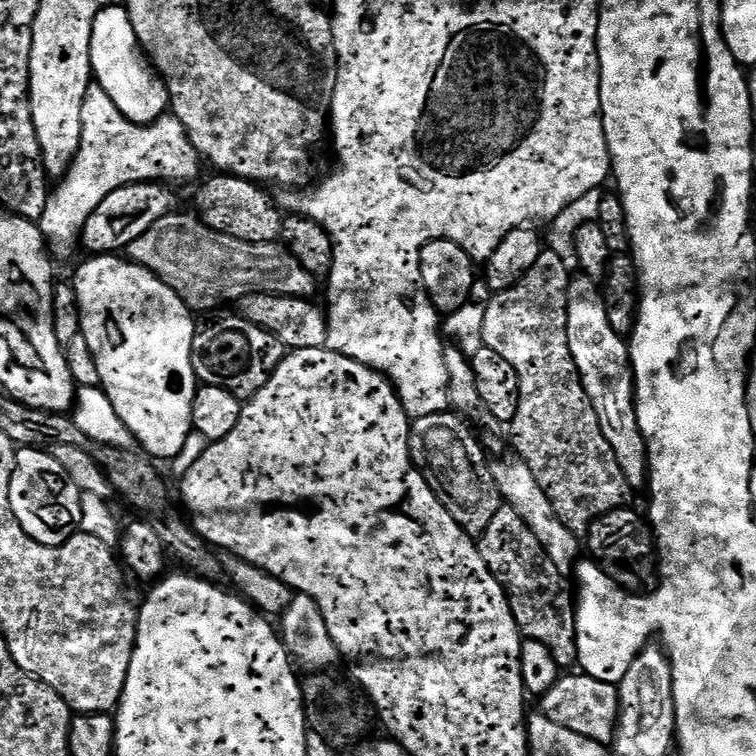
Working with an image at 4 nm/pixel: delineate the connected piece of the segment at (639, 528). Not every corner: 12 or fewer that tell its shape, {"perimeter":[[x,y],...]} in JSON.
{"perimeter":[[631,506],[592,523],[587,551],[619,587],[658,572],[653,537]]}

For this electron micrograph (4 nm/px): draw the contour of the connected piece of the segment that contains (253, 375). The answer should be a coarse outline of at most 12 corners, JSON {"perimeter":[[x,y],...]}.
{"perimeter":[[232,312],[197,331],[200,384],[251,398],[286,349]]}

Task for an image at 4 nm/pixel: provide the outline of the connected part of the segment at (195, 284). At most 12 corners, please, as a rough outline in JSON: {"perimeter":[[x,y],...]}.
{"perimeter":[[173,210],[126,256],[193,313],[255,292],[305,298],[317,277],[283,243]]}

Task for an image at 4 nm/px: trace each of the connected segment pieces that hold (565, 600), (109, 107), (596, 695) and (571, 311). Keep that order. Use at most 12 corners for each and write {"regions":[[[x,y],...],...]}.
{"regions":[[[518,510],[479,536],[521,637],[576,664],[577,601]],[[93,86],[82,142],[38,221],[75,245],[106,194],[192,180],[200,153],[175,116],[135,124]],[[561,675],[539,697],[552,722],[605,746],[616,739],[620,689]],[[601,285],[568,286],[574,366],[629,485],[648,483],[630,344]]]}

